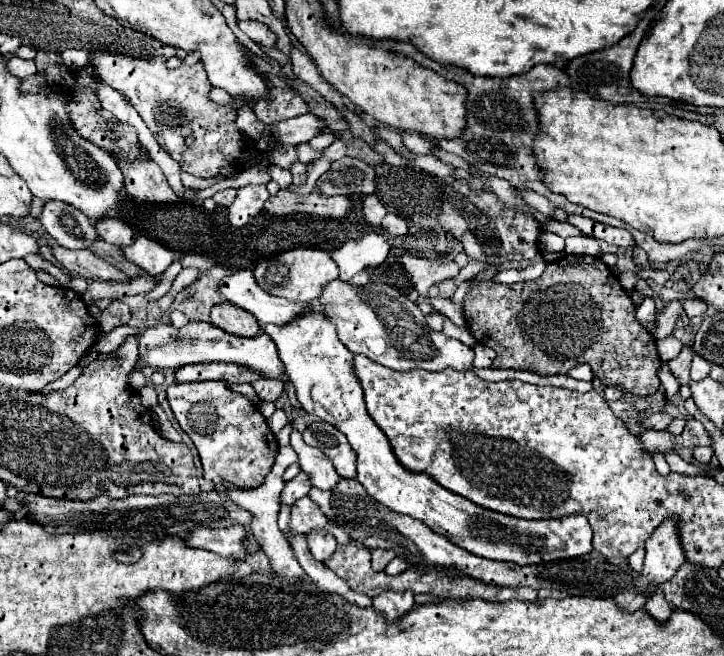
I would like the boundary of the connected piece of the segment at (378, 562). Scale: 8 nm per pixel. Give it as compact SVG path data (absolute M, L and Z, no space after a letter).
M375 550L373 556L371 556L371 562L373 562L373 568L375 570L385 570L385 566L395 558L395 554L391 550Z

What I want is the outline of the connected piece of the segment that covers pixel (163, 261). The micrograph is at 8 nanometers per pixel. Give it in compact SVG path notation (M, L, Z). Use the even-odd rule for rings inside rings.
M147 236L135 238L135 242L131 246L123 248L123 254L129 262L143 268L149 276L163 274L173 262L173 252Z

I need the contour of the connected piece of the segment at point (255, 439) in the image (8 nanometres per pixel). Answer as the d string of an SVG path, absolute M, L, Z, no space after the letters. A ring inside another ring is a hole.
M187 382L187 384L171 384L167 388L167 398L173 408L173 414L183 428L183 432L193 440L201 464L203 464L203 478L213 482L215 488L221 488L223 484L231 484L235 488L257 488L263 484L263 478L271 472L271 466L275 464L275 454L277 454L277 438L269 430L263 414L255 404L251 404L249 398L231 392L227 384L223 382Z

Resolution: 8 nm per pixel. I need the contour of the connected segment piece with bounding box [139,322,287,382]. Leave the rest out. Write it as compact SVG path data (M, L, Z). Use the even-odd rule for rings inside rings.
M161 322L159 326L143 332L143 336L139 338L139 352L143 352L143 360L139 362L139 366L177 370L181 366L197 364L197 362L235 362L265 374L265 378L279 378L281 382L287 380L283 372L283 364L279 360L279 352L275 352L275 342L267 334L259 334L255 338L239 338L207 322L189 322L179 330L173 324Z

